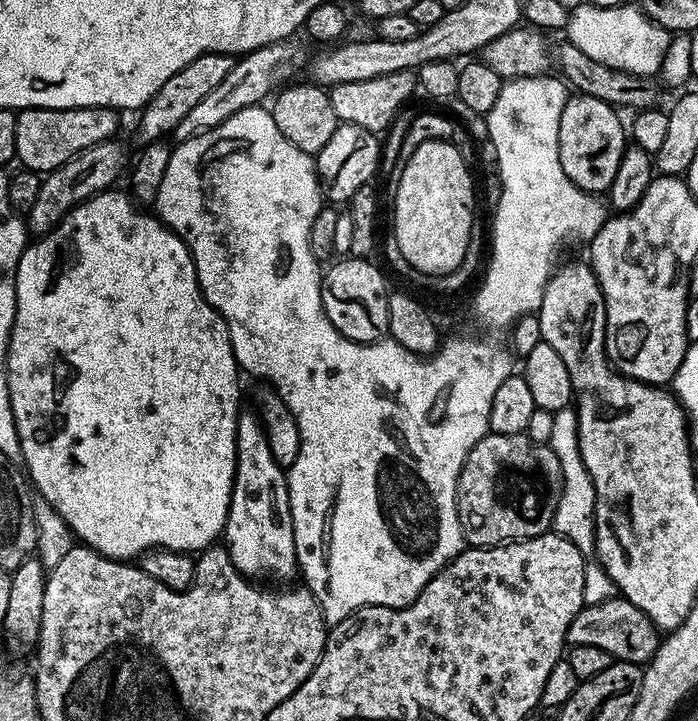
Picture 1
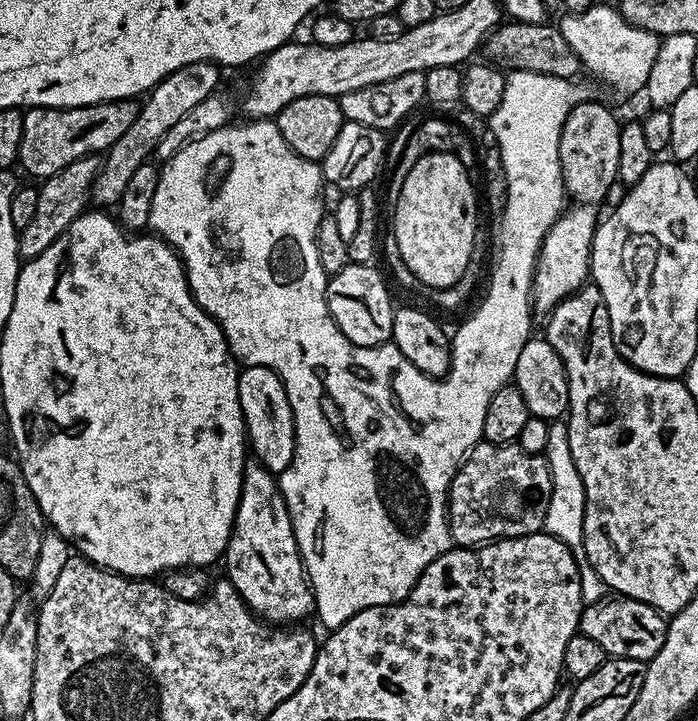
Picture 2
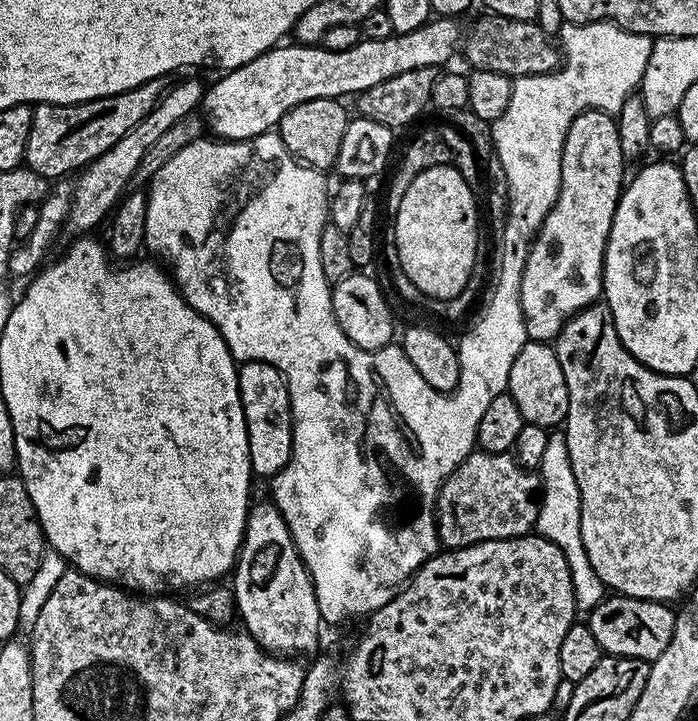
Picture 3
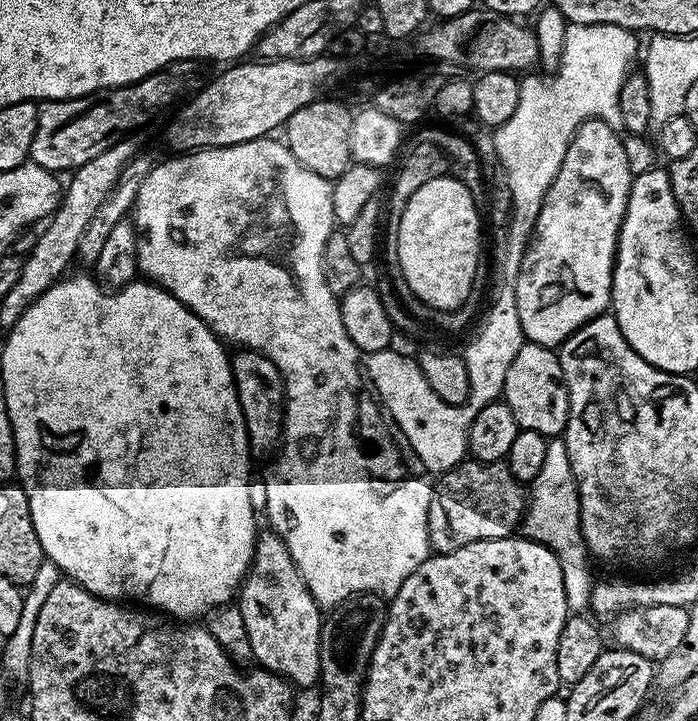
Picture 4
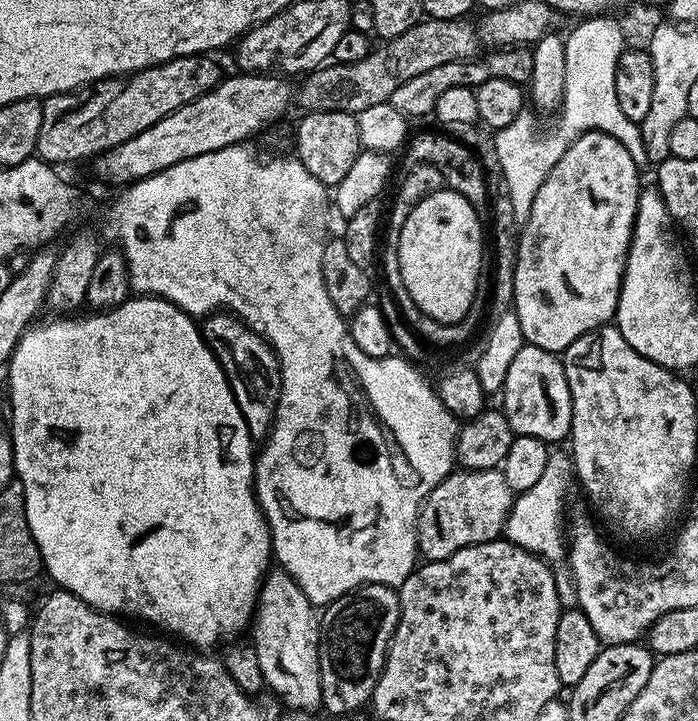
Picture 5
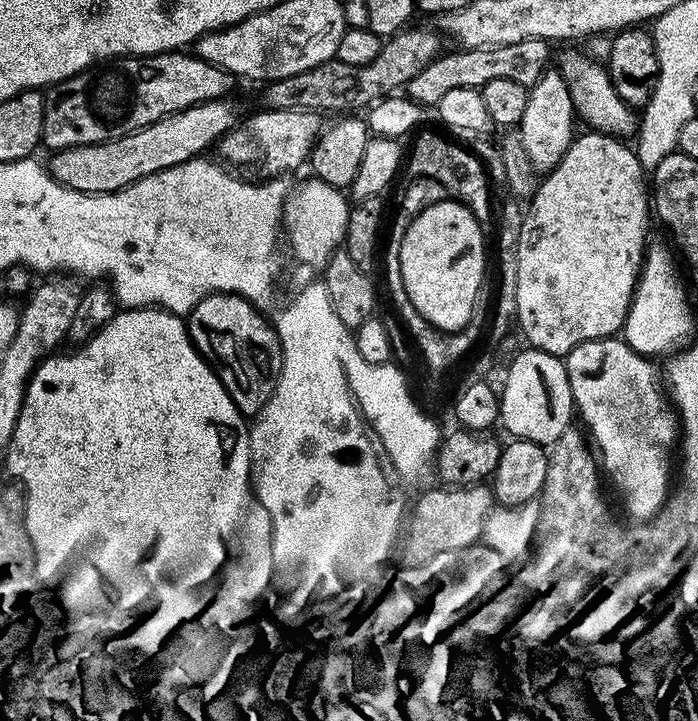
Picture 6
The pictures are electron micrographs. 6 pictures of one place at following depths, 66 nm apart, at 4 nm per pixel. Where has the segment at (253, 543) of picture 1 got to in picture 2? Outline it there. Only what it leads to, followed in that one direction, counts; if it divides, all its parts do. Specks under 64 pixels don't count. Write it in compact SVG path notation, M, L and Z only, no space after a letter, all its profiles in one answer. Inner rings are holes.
M252 458L244 465L242 490L238 510L232 527L232 537L228 540L228 551L222 557L228 563L226 579L238 590L238 594L247 602L255 615L272 626L292 626L304 622L308 612L313 611L314 597L308 583L308 574L304 571L304 561L294 538L294 526L280 492L277 477L269 469L263 468L259 460Z

